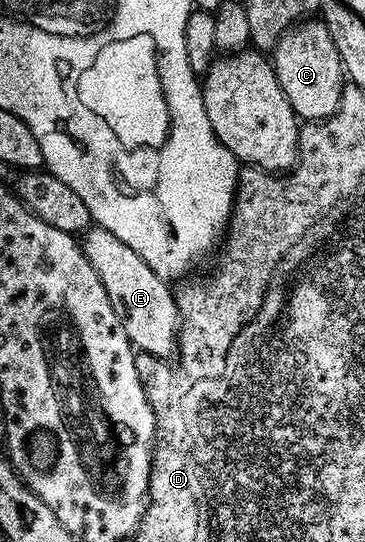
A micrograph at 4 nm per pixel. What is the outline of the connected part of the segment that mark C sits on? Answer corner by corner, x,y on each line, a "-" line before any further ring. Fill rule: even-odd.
306,18
288,28
279,38
271,53
271,63
291,102
293,113
305,122
326,120
341,106
341,91
347,87
347,77
341,66
341,55
329,33
329,27
320,18

